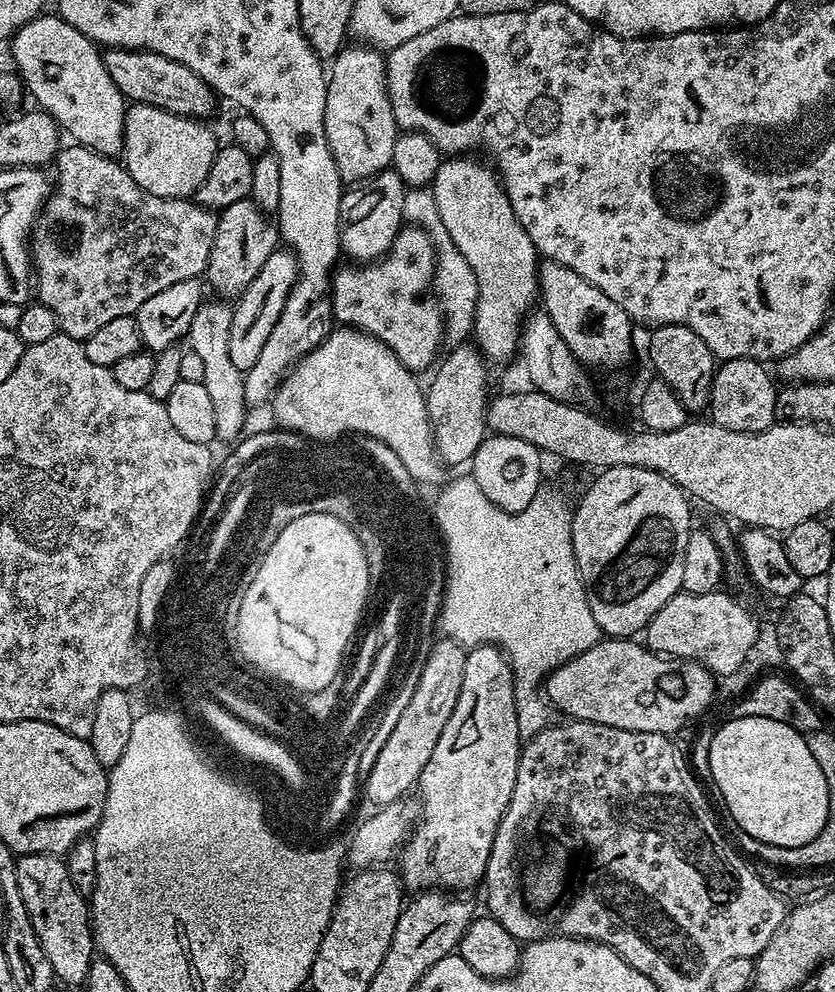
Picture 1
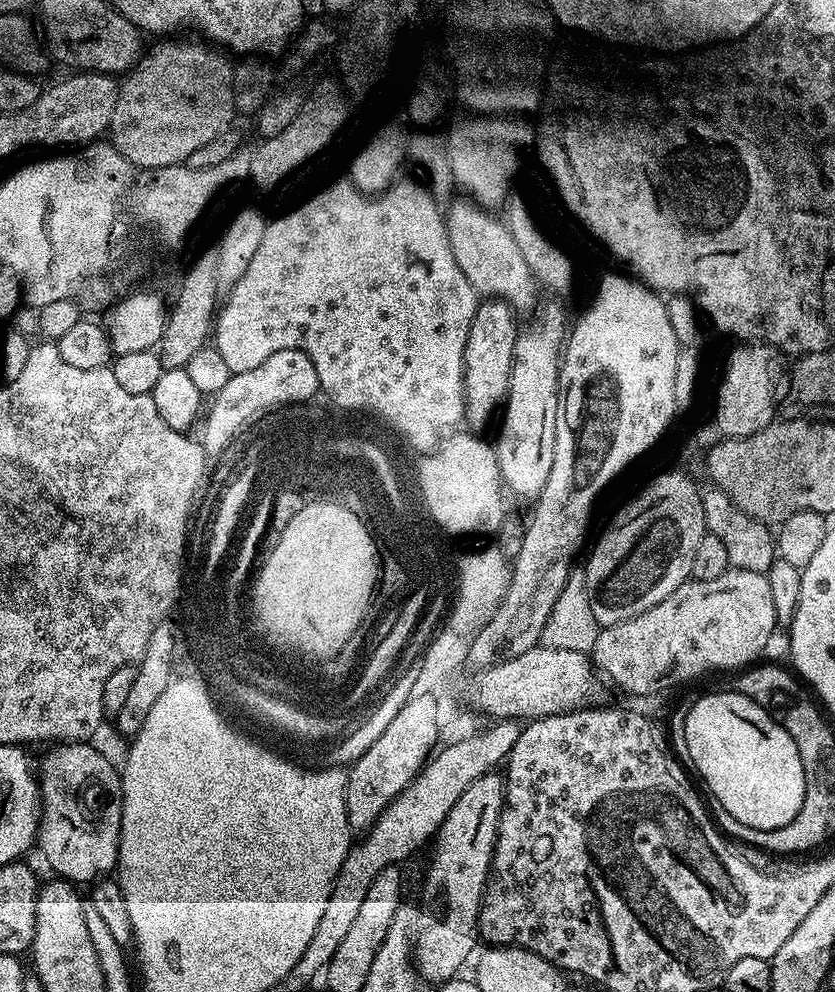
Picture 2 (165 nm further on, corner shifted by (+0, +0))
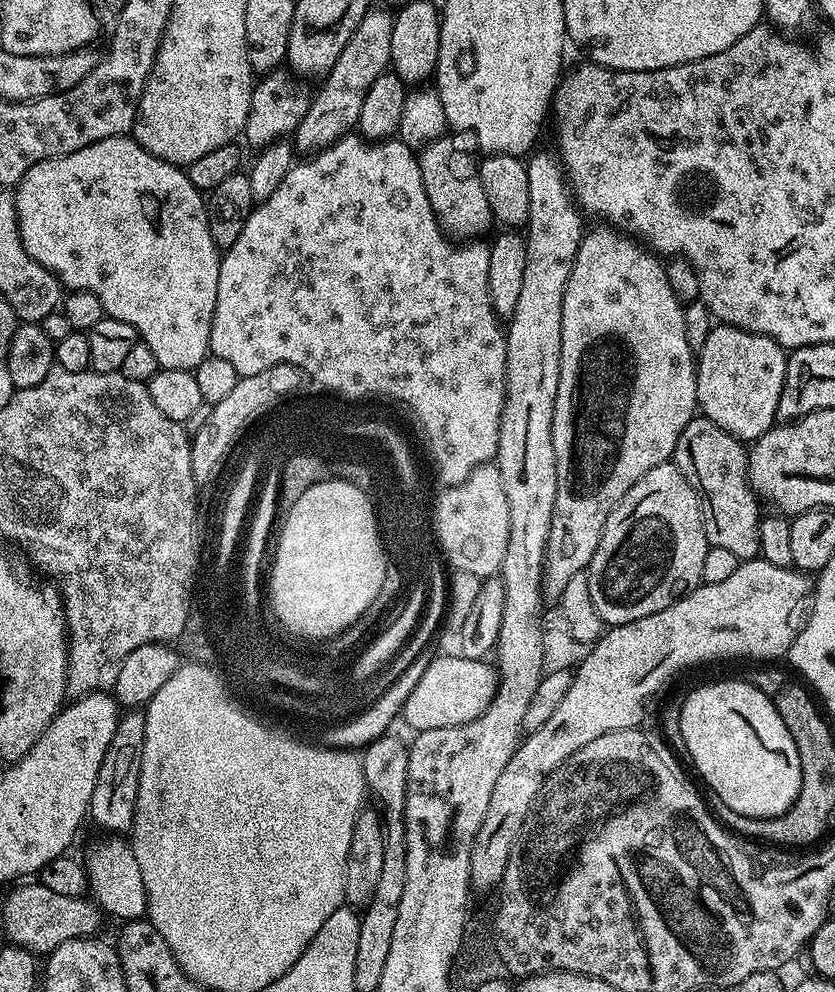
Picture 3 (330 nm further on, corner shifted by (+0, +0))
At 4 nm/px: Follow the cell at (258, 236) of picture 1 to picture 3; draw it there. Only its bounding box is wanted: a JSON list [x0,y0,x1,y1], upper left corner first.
[294,6,394,154]

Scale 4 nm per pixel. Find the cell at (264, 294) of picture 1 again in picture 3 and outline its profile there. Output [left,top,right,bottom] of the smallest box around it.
[208,134,508,480]

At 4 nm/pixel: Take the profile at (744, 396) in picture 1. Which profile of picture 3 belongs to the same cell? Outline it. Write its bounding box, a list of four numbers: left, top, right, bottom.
[696,323,785,442]

